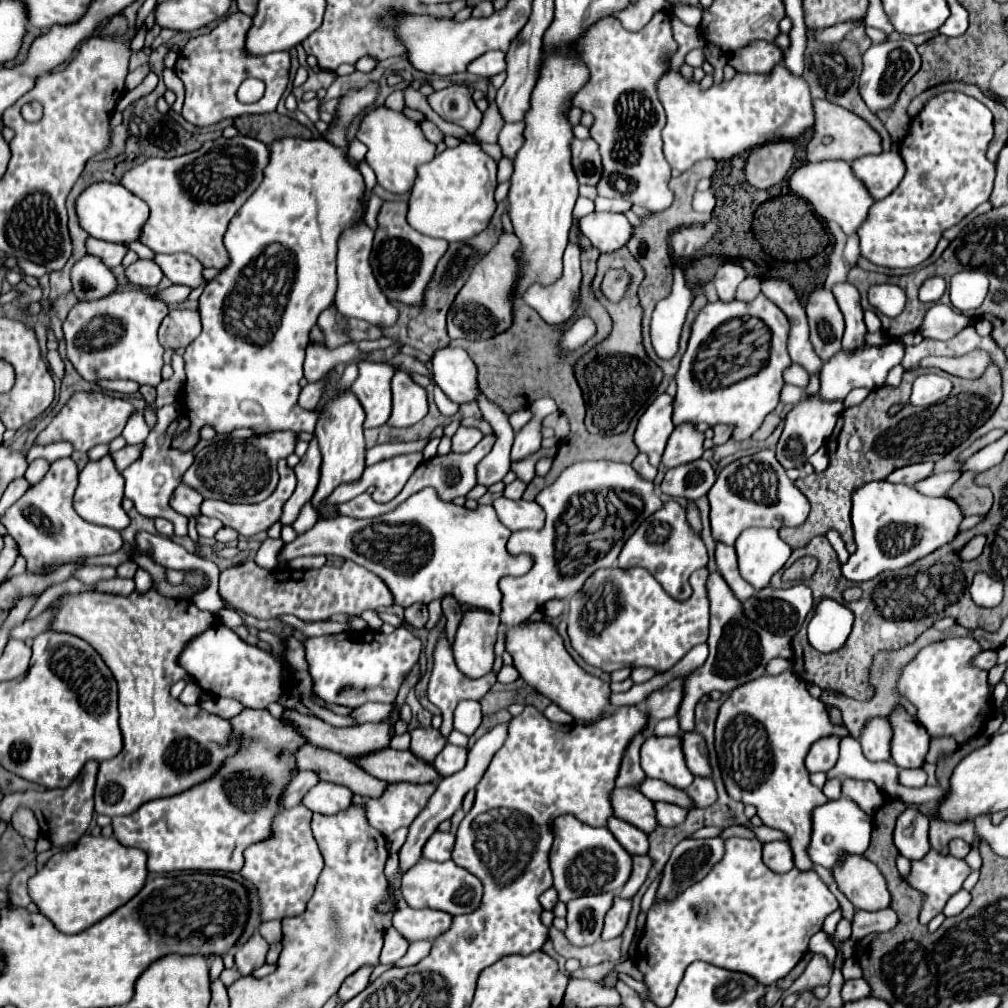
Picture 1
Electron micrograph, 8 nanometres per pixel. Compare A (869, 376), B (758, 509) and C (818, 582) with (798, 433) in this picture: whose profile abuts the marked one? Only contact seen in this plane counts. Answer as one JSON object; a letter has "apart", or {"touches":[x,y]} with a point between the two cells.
{"A":{"touches":[827,399]},"B":{"touches":[777,459]},"C":{"touches":[838,417]}}

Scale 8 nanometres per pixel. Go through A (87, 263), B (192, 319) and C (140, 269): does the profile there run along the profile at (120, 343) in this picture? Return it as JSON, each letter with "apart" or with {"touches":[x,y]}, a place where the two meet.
{"A":{"touches":[98,299]},"B":{"touches":[158,330]},"C":{"touches":[144,288]}}

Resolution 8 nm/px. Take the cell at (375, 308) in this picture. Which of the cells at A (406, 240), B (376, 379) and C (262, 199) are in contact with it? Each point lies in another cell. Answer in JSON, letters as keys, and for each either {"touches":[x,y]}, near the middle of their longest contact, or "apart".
{"A":{"touches":[374,274]},"B":"apart","C":{"touches":[337,253]}}

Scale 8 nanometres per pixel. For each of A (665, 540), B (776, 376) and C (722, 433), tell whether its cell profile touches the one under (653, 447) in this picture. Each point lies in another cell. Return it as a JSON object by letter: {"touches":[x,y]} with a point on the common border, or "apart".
{"A":"apart","B":{"touches":[671,412]},"C":"apart"}

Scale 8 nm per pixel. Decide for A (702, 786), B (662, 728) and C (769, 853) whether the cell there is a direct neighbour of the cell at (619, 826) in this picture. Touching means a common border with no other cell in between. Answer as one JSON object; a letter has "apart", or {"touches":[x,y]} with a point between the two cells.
{"A":"apart","B":"apart","C":"apart"}

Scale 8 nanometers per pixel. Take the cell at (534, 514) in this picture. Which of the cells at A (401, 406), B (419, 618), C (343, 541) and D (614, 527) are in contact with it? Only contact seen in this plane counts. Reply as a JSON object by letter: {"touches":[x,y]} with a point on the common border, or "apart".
{"A":"apart","B":"apart","C":{"touches":[500,520]},"D":{"touches":[544,520]}}

